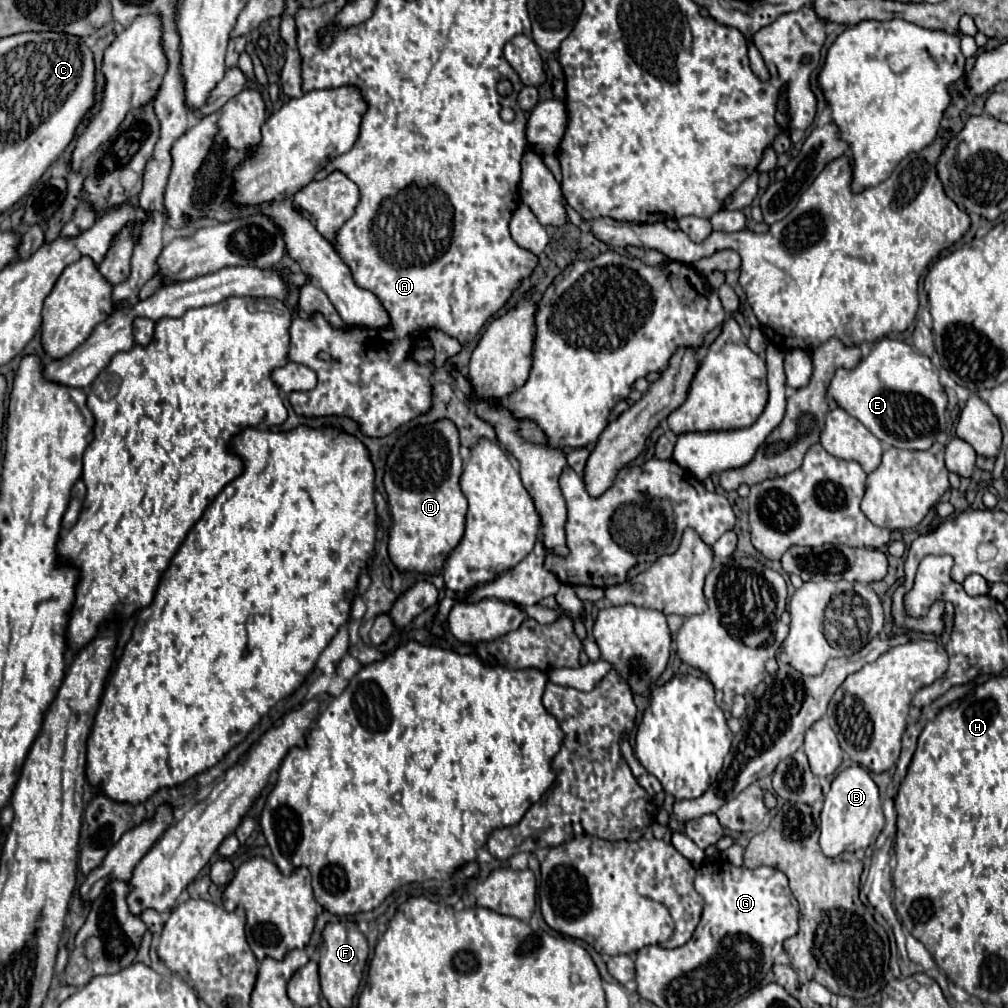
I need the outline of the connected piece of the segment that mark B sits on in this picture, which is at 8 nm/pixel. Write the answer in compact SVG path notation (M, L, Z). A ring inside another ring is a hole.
M852 765L834 777L820 819L820 847L826 857L838 857L844 851L866 849L880 835L884 829L882 801L878 795L878 785L864 767Z

